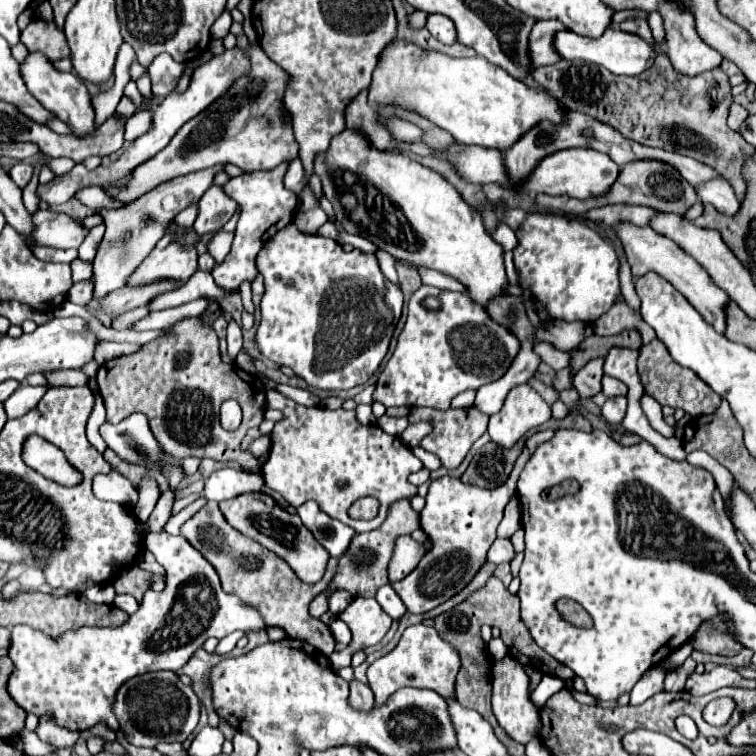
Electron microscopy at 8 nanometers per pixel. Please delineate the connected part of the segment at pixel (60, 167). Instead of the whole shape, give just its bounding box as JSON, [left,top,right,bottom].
[50,159,76,175]

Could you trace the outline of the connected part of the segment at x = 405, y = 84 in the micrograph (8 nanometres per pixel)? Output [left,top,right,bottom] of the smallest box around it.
[368,41,562,151]

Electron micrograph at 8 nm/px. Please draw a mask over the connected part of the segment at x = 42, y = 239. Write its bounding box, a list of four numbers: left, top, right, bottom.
[32,209,88,247]

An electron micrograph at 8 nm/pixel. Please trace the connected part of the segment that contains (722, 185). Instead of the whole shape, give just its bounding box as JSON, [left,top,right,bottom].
[694,179,740,215]

